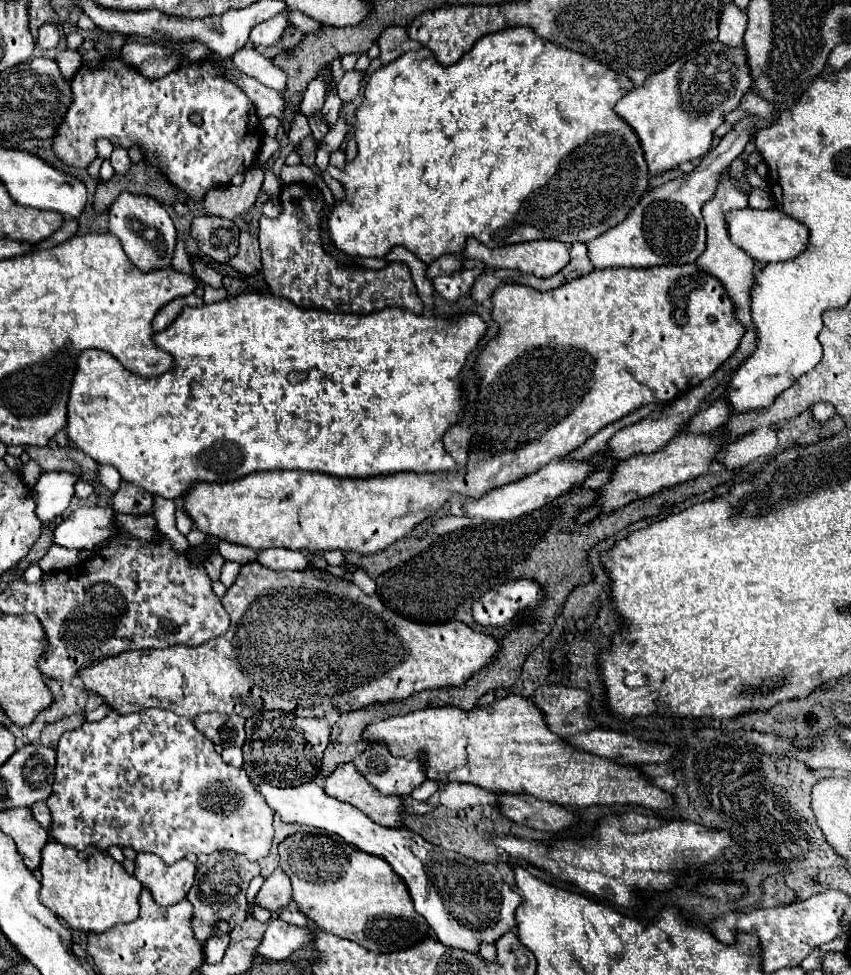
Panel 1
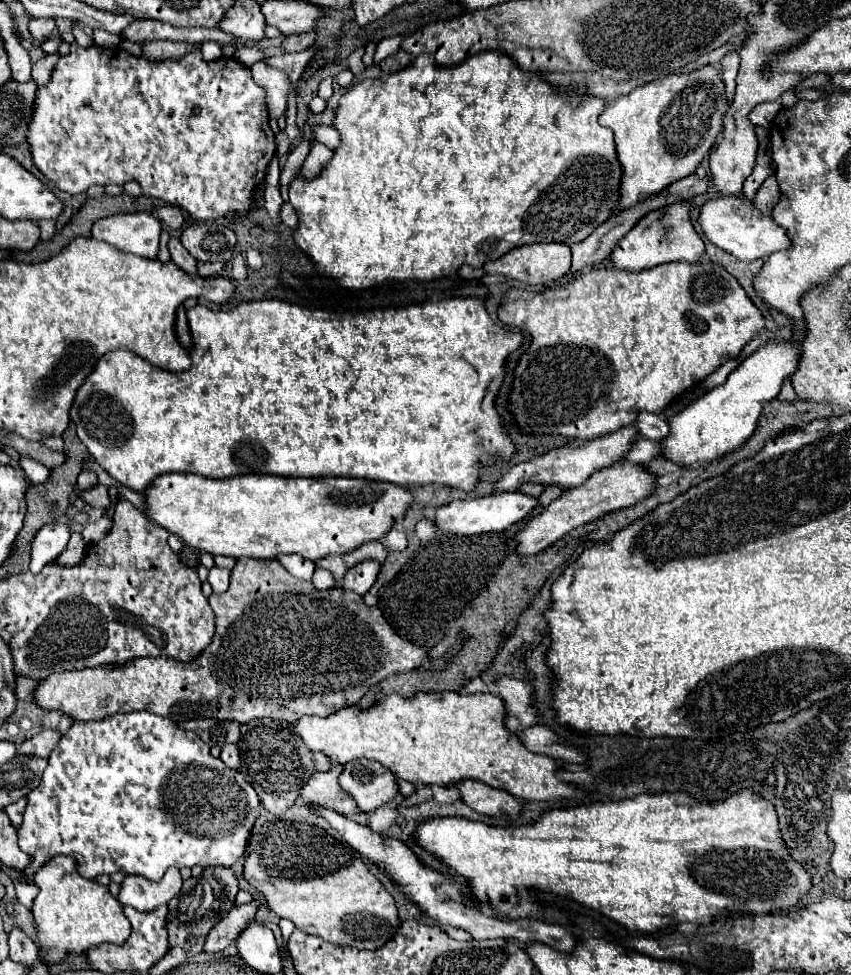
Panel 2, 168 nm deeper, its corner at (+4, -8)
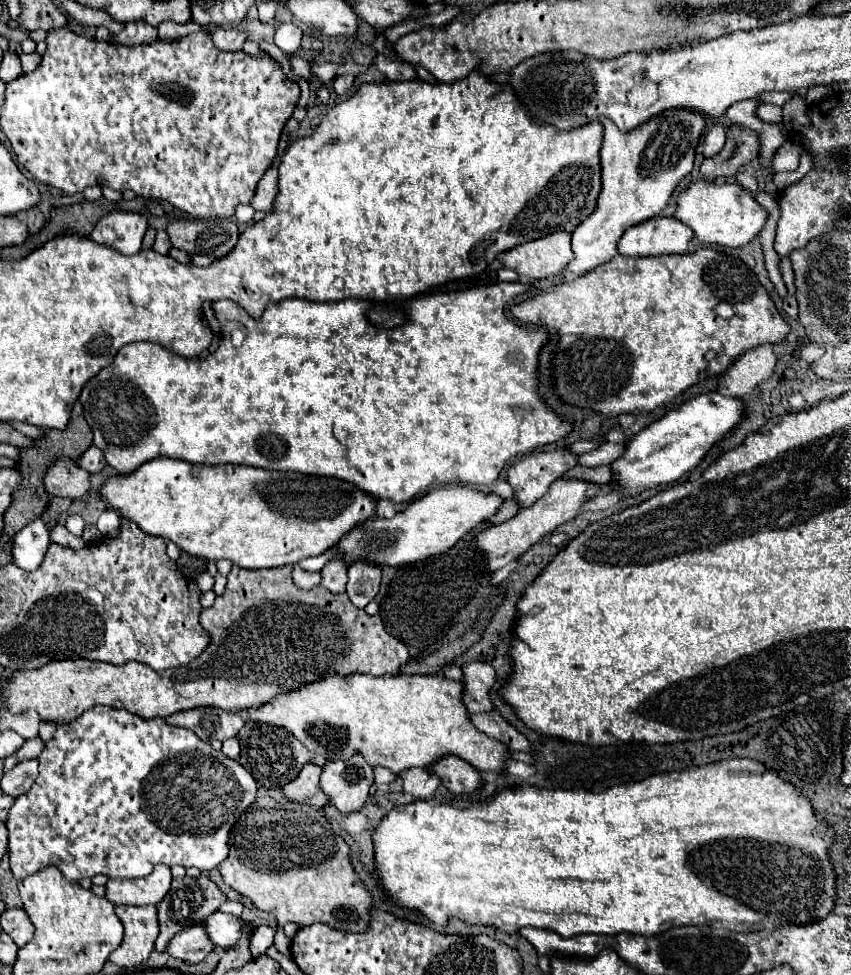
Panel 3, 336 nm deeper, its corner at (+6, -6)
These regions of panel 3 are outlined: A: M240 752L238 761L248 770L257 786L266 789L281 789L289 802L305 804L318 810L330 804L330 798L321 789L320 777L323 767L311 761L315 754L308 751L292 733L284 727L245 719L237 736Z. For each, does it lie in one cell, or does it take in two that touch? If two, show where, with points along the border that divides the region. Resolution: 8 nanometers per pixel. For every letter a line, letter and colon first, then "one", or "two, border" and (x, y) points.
A: two, border (310, 762), (292, 780), (280, 788)

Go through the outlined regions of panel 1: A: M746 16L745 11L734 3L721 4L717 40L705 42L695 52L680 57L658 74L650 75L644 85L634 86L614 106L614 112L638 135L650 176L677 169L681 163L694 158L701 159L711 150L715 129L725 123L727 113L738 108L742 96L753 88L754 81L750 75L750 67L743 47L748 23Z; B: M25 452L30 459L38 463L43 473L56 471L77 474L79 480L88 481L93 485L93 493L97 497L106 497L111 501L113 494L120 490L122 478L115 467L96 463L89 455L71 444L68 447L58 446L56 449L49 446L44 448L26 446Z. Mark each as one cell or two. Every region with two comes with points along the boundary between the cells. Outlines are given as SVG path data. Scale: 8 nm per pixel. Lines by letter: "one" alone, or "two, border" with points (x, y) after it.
A: two, border (717, 40), (728, 45), (742, 46)
B: two, border (98, 463), (97, 480), (113, 493)

